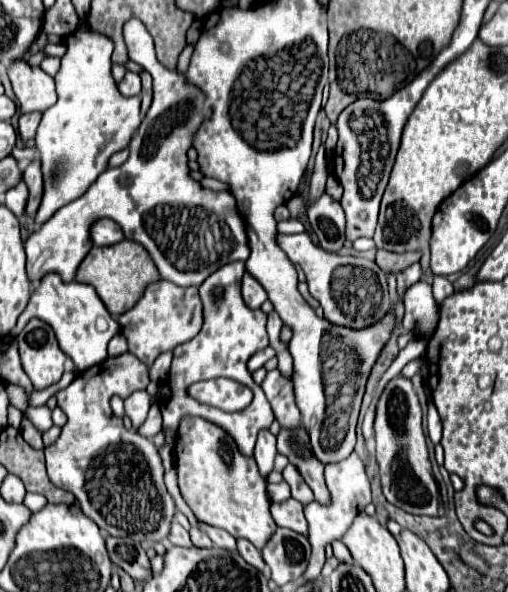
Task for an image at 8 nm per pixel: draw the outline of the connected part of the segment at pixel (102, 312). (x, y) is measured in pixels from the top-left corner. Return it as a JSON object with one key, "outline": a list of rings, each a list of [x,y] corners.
{"outline":[[[53,272],[43,276],[39,286],[35,288],[29,306],[25,308],[23,316],[19,318],[19,324],[17,324],[19,330],[31,318],[45,320],[53,328],[61,350],[75,362],[79,372],[107,360],[107,344],[119,332],[119,324],[109,314],[103,300],[99,298],[99,294],[93,290],[93,286],[75,282],[75,280],[63,282],[63,278]]]}

